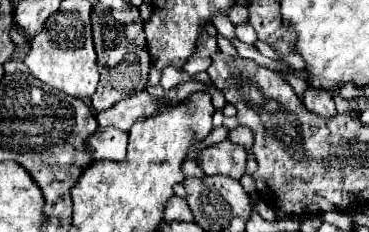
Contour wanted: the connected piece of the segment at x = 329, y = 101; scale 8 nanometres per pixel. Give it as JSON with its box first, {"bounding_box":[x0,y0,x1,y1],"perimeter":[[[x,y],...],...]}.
{"bounding_box":[302,89,336,117],"perimeter":[[[306,89],[302,93],[304,105],[306,109],[310,109],[312,113],[318,113],[322,117],[334,117],[336,107],[334,107],[334,99],[332,93],[326,93],[326,89]]]}

